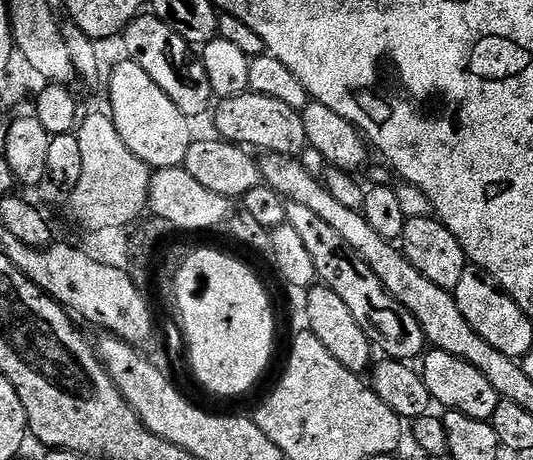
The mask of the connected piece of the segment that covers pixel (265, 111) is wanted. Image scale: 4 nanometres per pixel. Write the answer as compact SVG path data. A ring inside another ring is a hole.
M252 90L237 97L218 100L213 107L214 115L214 134L239 147L254 149L256 152L269 155L299 157L309 145L305 137L305 121L297 109L289 109L289 105L276 101L273 97L258 95Z

